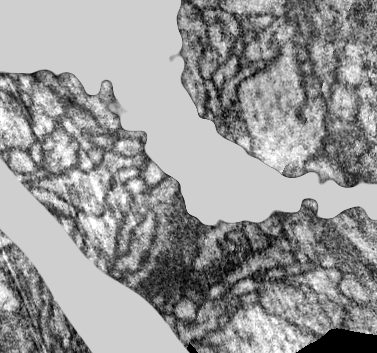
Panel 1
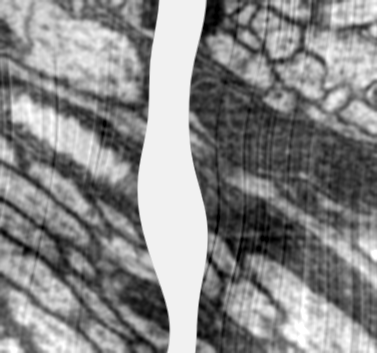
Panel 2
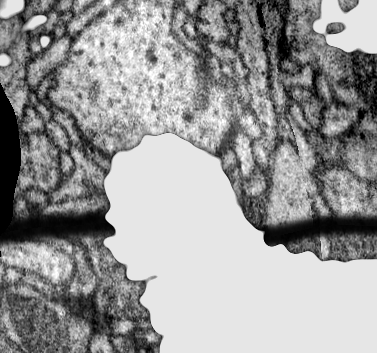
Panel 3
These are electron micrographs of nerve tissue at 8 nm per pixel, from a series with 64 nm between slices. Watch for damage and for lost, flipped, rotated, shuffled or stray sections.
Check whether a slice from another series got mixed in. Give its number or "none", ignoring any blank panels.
2

